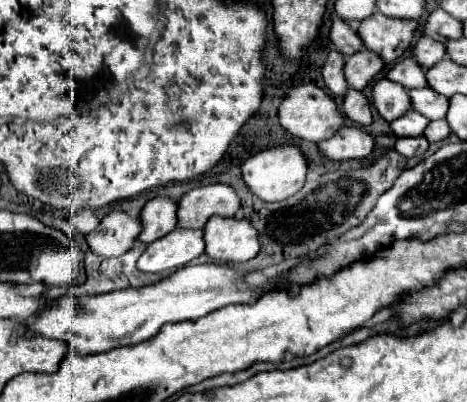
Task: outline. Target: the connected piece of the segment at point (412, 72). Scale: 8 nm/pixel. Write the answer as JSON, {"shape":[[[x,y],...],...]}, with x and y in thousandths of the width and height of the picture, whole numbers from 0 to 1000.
{"shape":[[[865,144],[839,164],[827,194],[869,214],[869,219],[912,219],[912,174],[882,144]]]}

